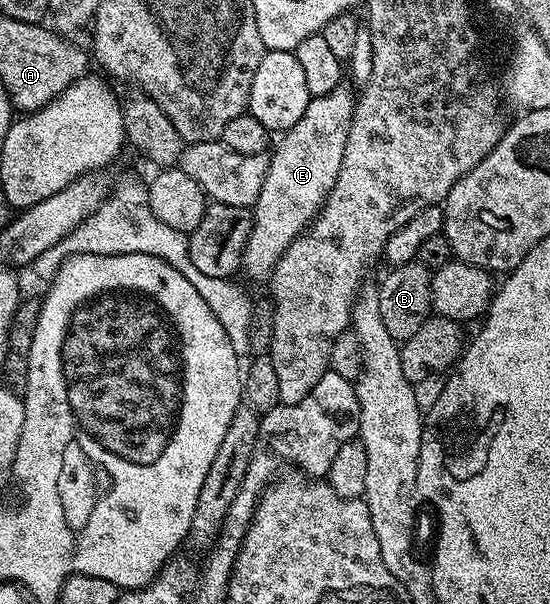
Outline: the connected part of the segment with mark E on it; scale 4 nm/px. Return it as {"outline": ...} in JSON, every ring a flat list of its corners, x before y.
{"outline":[[346,85,311,98,308,109,304,109,304,117,279,138,282,140,278,148,276,143,269,152,270,164,264,177,264,189,260,189,260,197,253,205,254,224,242,251,241,270,244,275,246,271,248,278,269,280,288,245,292,245,292,241,296,241,296,237,318,216,340,173,340,161,344,161,344,145,348,141,355,102,355,92,350,92]]}

